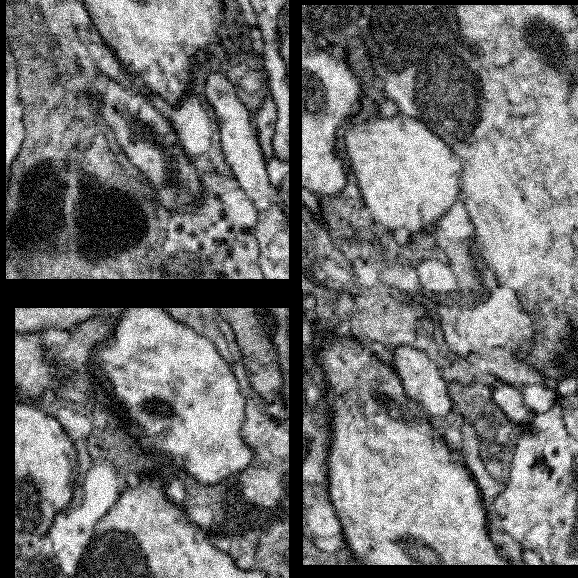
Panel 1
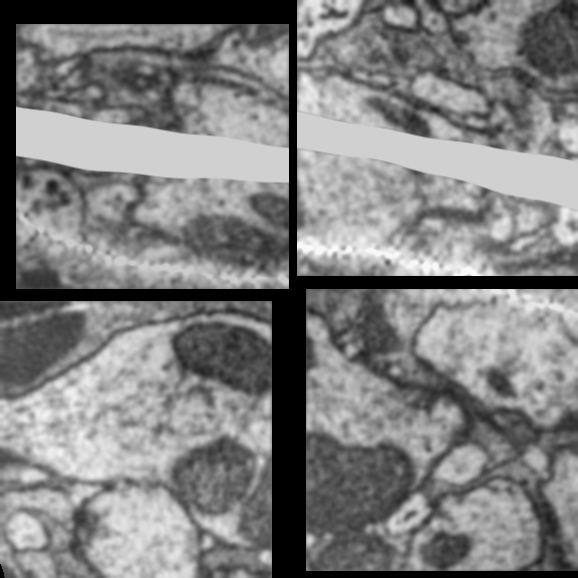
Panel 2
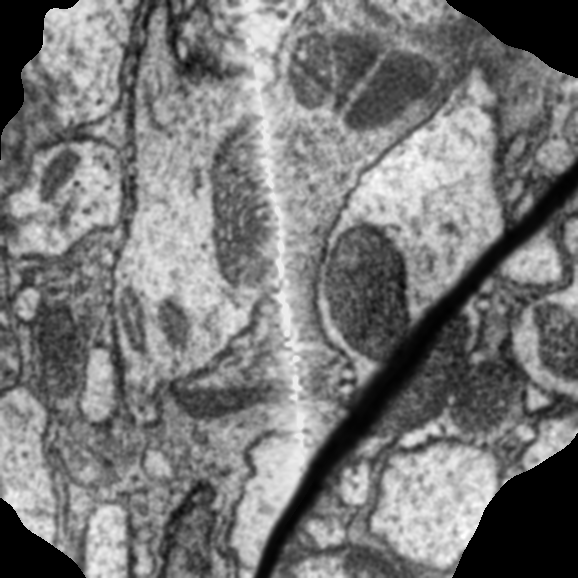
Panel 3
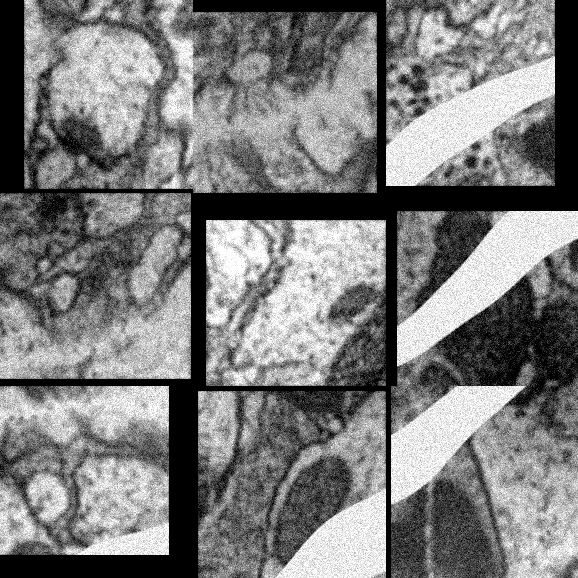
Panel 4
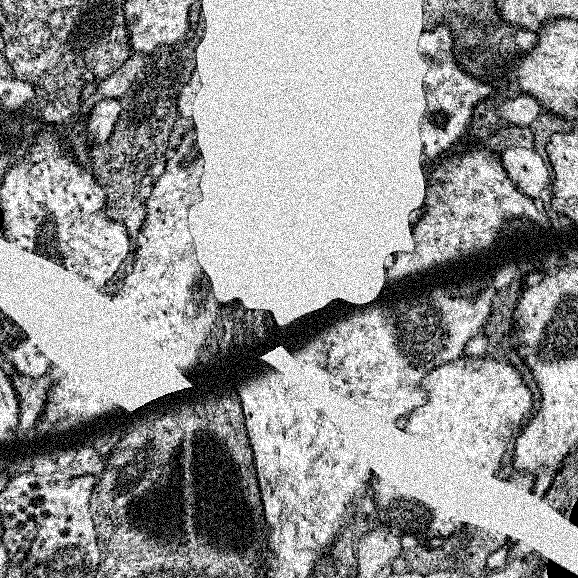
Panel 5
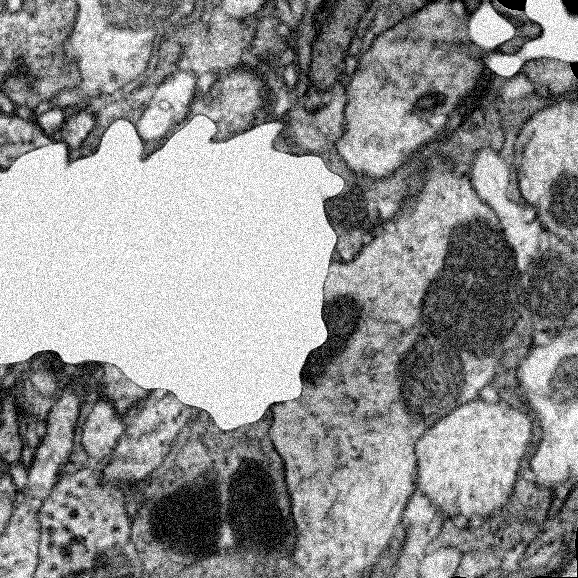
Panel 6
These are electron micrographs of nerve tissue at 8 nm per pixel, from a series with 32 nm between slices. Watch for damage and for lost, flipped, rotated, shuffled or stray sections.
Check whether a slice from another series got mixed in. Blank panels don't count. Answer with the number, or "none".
none

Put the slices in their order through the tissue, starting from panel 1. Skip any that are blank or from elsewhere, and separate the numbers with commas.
1, 6, 2, 4, 5, 3

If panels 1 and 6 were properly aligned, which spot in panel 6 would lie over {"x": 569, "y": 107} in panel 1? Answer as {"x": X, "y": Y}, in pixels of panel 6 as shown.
{"x": 309, "y": 391}

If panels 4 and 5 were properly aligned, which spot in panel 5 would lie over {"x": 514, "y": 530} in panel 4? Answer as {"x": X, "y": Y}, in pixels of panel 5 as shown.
{"x": 279, "y": 502}

